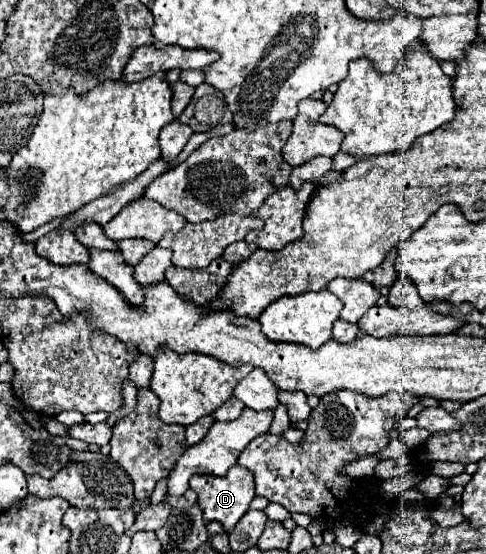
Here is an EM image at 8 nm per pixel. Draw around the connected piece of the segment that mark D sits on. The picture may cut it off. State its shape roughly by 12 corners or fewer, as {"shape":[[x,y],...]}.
{"shape":[[235,464],[227,476],[189,480],[205,522],[231,532],[255,496],[253,476]]}

